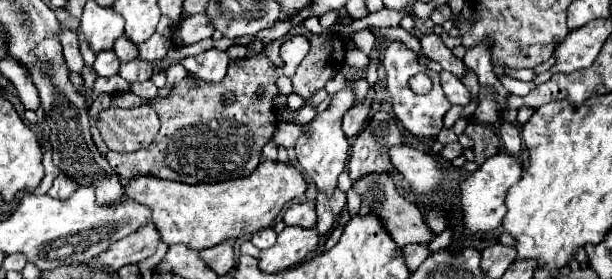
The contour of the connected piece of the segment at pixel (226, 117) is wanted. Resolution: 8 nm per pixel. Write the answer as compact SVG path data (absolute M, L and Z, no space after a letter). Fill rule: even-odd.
M265 54L235 60L229 64L227 76L221 82L211 84L211 94L205 94L205 82L201 86L201 80L195 80L195 86L191 86L187 78L175 84L167 98L157 96L153 100L161 130L157 138L139 152L119 154L103 150L103 140L95 124L91 124L93 142L109 160L111 168L125 180L135 176L155 176L185 184L203 184L249 176L257 168L261 148L271 140L277 124L277 118L271 116L271 102L275 96L269 94L269 66L271 62ZM261 88L267 88L267 94L257 94ZM225 92L235 94L235 100L227 106L223 104Z

